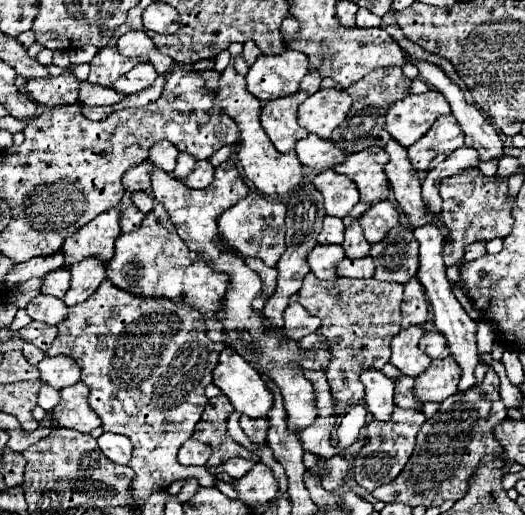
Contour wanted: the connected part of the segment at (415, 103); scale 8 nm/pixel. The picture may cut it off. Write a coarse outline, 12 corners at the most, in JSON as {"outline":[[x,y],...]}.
{"outline":[[440,92],[410,94],[390,106],[386,128],[408,148],[450,106]]}

